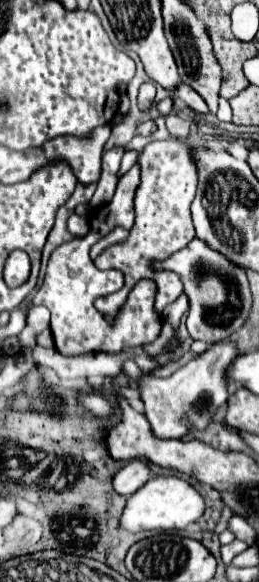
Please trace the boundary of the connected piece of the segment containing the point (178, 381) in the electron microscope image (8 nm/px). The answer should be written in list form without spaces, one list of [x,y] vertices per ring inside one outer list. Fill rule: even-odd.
[[[220,341],[220,345],[212,345],[204,355],[194,357],[188,365],[184,365],[184,371],[176,371],[168,379],[152,377],[150,373],[142,373],[134,361],[124,363],[124,373],[134,377],[140,395],[144,401],[144,415],[152,427],[154,437],[158,439],[182,439],[182,435],[190,429],[190,425],[202,425],[204,413],[210,407],[210,403],[224,403],[228,399],[228,369],[232,359],[238,355],[238,349],[226,341]]]

